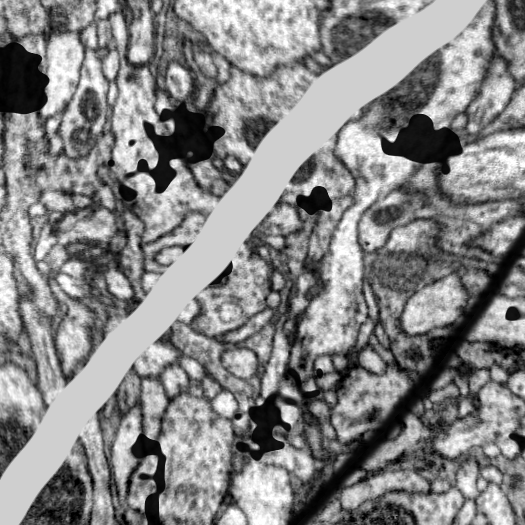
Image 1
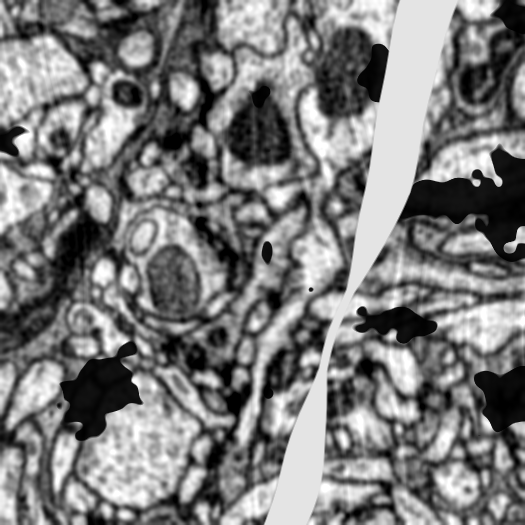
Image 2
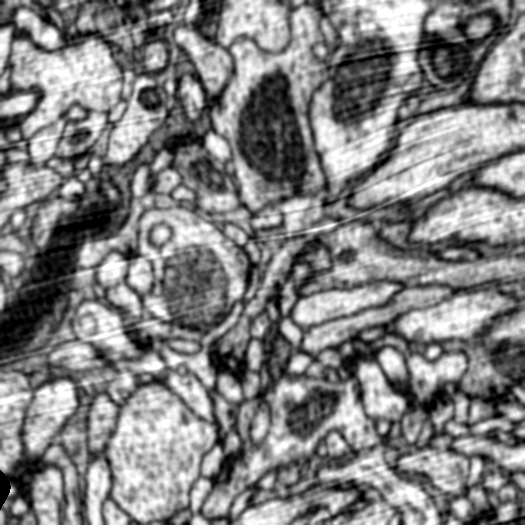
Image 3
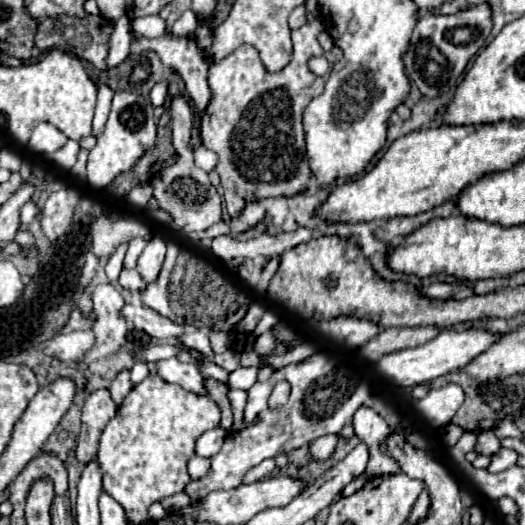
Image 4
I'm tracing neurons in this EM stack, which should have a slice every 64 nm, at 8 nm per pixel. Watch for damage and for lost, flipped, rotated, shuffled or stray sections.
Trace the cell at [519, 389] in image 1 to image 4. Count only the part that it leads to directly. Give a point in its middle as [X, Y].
[502, 461]

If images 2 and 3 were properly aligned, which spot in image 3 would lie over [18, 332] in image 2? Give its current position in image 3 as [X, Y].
[21, 338]

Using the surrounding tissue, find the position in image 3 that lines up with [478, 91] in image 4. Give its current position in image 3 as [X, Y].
[491, 80]

